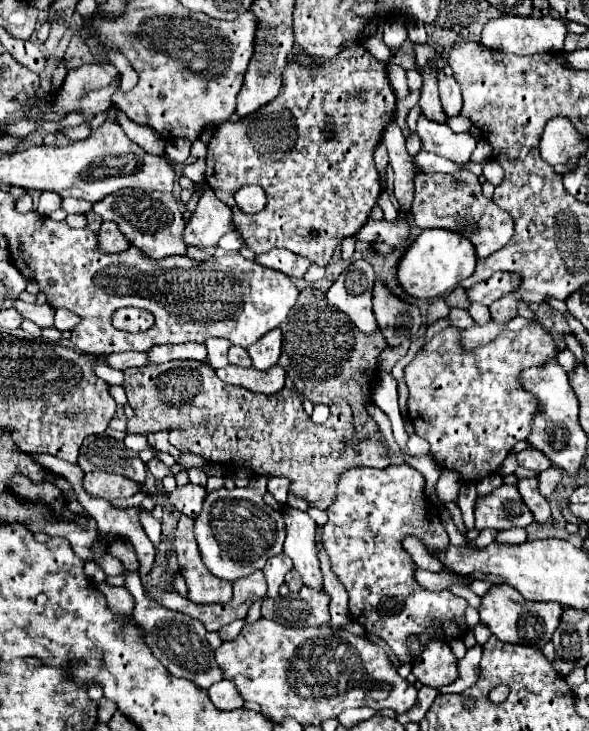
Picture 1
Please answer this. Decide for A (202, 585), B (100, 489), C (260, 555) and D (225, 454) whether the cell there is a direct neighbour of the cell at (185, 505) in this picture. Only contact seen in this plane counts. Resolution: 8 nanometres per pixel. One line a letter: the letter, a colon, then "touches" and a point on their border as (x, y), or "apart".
A: touches (187, 515)
B: apart
C: touches (201, 505)
D: apart

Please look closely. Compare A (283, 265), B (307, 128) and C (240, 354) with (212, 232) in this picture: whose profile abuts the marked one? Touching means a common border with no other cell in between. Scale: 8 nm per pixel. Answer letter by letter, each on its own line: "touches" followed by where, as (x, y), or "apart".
A: apart
B: touches (223, 202)
C: apart

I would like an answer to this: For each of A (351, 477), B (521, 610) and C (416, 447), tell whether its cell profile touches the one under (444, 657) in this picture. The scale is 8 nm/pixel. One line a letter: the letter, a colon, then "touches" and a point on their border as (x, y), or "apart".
A: touches (436, 639)
B: apart
C: apart

